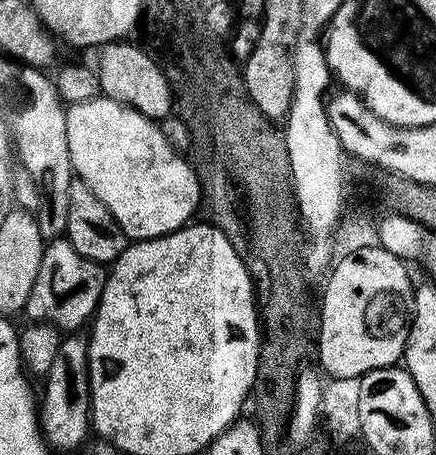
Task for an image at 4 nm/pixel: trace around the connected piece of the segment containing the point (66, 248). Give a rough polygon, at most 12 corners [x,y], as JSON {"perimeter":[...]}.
{"perimeter":[[64,238],[42,247],[23,309],[77,334],[92,321],[106,273]]}

